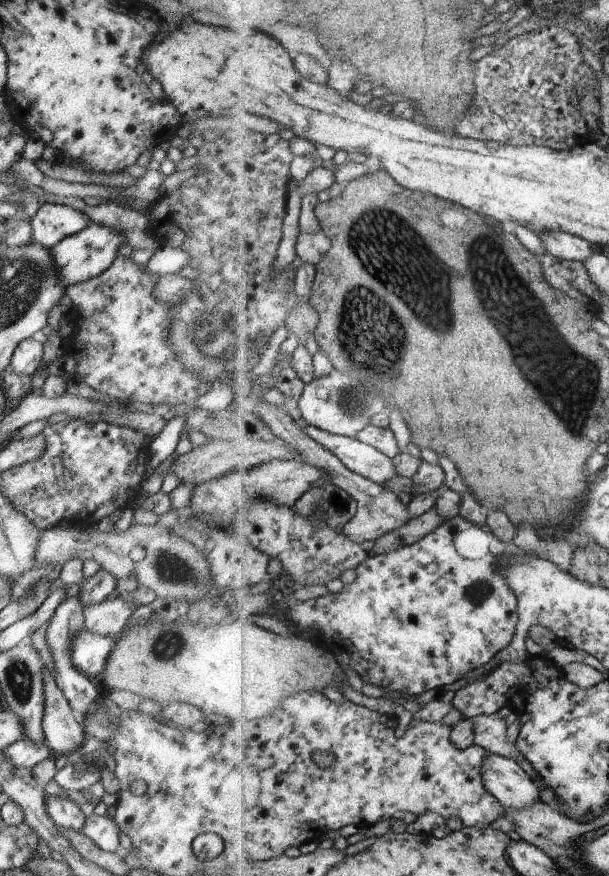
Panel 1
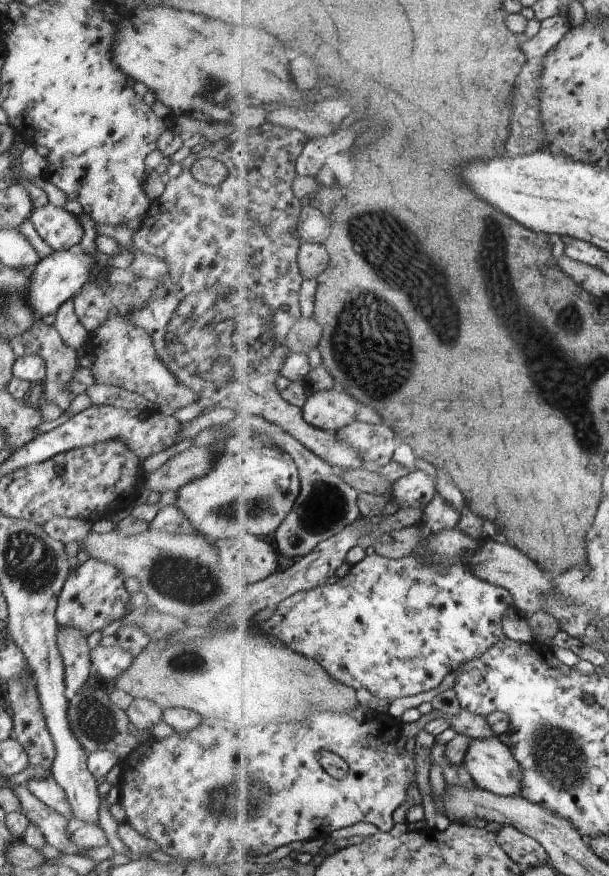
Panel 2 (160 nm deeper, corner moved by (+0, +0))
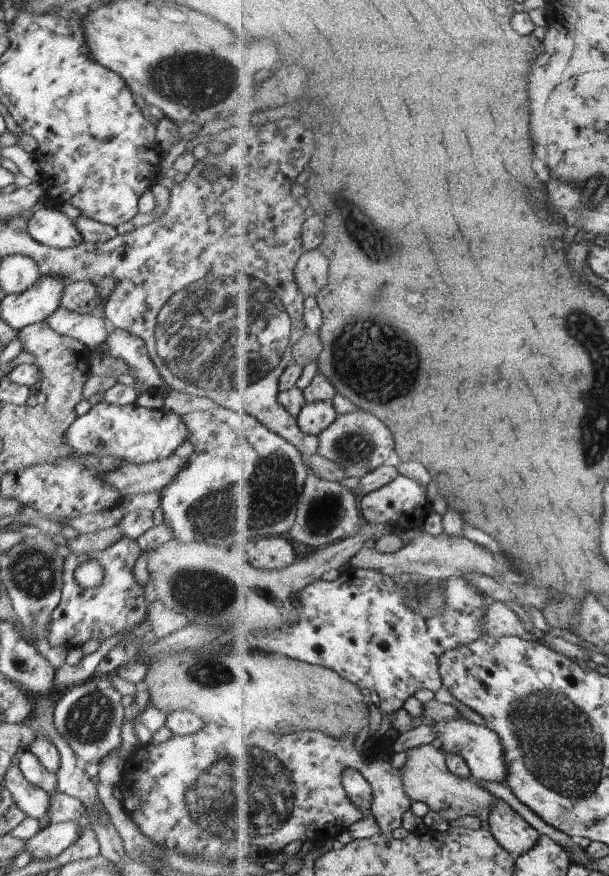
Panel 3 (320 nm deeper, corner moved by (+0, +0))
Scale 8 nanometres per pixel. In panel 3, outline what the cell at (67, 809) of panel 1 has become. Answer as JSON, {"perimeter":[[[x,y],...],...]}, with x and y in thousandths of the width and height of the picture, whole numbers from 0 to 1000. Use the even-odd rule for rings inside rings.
{"perimeter":[[[33,854],[23,857],[25,871],[31,877],[31,881],[38,884],[38,888],[54,897],[67,900],[74,906],[84,906],[90,909],[94,903],[92,884],[77,881],[71,874],[67,874],[64,868],[43,854]]]}

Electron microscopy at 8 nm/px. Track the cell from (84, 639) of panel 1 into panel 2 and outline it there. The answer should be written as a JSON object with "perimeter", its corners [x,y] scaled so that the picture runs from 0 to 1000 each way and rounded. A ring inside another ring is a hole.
{"perimeter":[[[189,736],[156,737],[148,744],[149,763],[172,776],[189,776],[212,763],[218,752],[212,744]]]}

